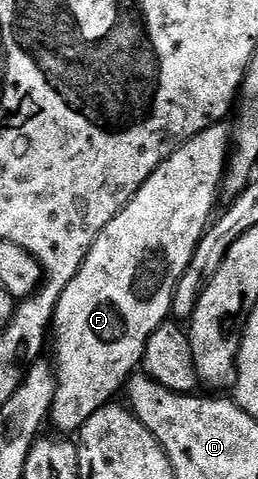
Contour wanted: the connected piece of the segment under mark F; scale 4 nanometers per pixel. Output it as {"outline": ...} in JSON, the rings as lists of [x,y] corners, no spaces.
{"outline":[[[215,122],[200,134],[196,134],[186,141],[185,144],[175,148],[174,153],[144,181],[138,193],[118,211],[116,218],[112,218],[112,222],[108,222],[108,226],[104,226],[104,230],[98,235],[96,242],[90,248],[90,252],[84,258],[76,278],[72,278],[72,282],[68,282],[68,290],[64,290],[64,294],[60,294],[60,302],[56,306],[56,314],[52,325],[52,348],[54,344],[55,356],[53,356],[53,359],[56,361],[58,385],[56,386],[56,398],[52,402],[49,415],[52,424],[54,420],[55,426],[62,431],[59,433],[77,433],[78,429],[84,426],[84,422],[88,422],[88,418],[92,418],[92,414],[96,414],[96,410],[100,410],[104,404],[111,403],[117,397],[114,395],[121,388],[123,391],[124,385],[129,381],[130,377],[139,371],[142,355],[148,346],[148,338],[152,338],[152,330],[156,330],[156,326],[163,324],[171,315],[170,307],[172,306],[172,298],[174,297],[176,286],[180,282],[184,270],[188,270],[188,262],[192,262],[192,254],[196,254],[196,246],[215,215],[214,203],[217,202],[218,196],[220,197],[222,192],[222,178],[226,175],[228,153],[232,147],[231,129],[229,127],[225,128],[224,125],[225,123]]]}

